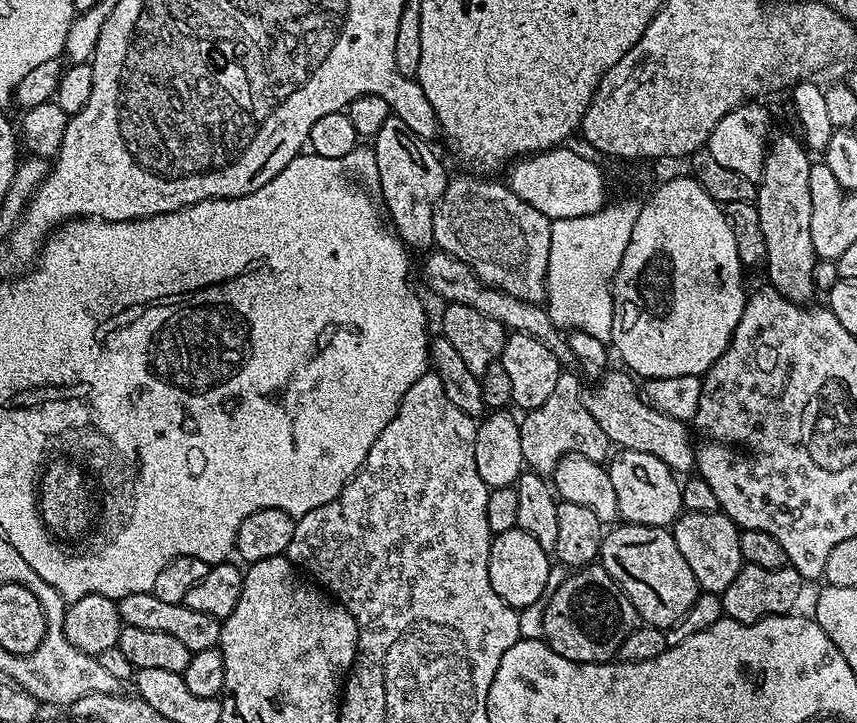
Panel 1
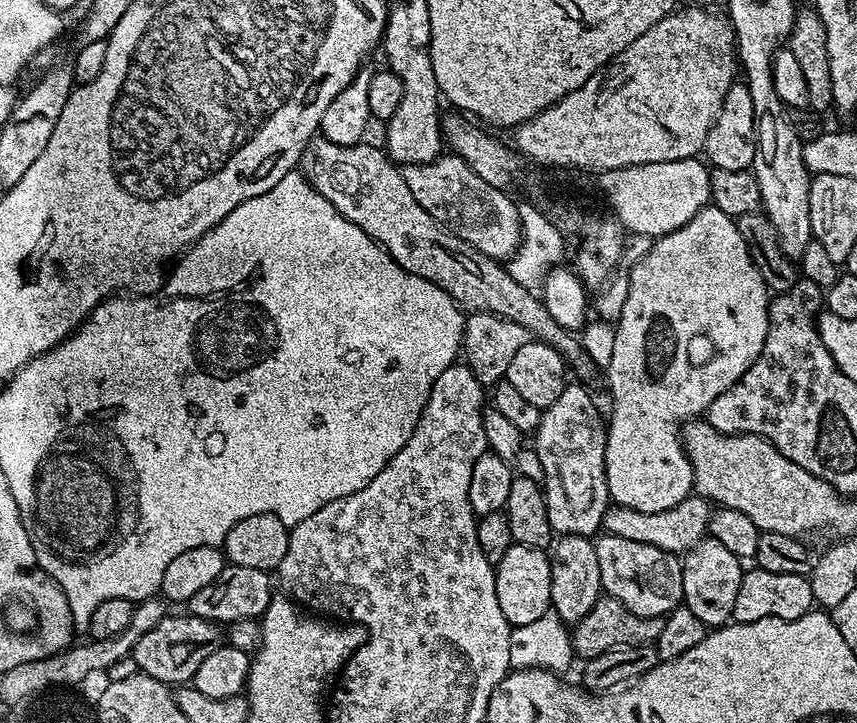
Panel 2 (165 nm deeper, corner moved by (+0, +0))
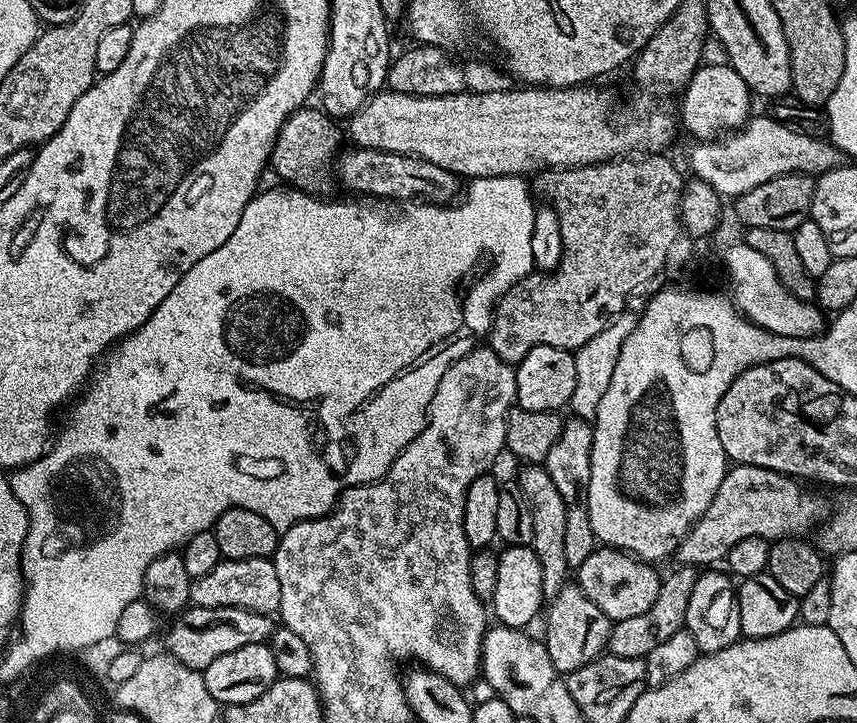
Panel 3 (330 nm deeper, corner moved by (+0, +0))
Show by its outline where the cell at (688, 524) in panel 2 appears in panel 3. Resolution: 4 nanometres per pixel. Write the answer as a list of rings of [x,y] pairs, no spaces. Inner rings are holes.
[[[749,464],[729,467],[710,506],[684,536],[678,549],[684,566],[716,566],[742,538],[762,538],[769,542],[785,538],[804,538],[825,519],[824,500],[807,492],[791,475]]]

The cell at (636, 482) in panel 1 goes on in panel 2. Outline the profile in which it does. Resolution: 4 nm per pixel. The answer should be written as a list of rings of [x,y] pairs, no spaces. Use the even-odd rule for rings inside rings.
[[[706,207],[698,210],[690,222],[670,234],[659,237],[653,243],[650,251],[645,256],[631,265],[632,273],[626,276],[628,289],[626,290],[626,303],[622,305],[622,314],[615,321],[616,337],[614,338],[614,354],[610,354],[610,362],[606,365],[608,372],[608,392],[612,395],[612,417],[606,420],[608,429],[608,441],[606,442],[606,482],[608,494],[613,505],[621,504],[627,508],[633,508],[639,512],[657,512],[658,510],[670,510],[678,506],[693,491],[692,467],[688,456],[684,452],[682,443],[682,425],[701,414],[707,413],[708,408],[734,382],[750,370],[750,366],[762,354],[762,346],[766,342],[768,333],[768,306],[770,303],[769,289],[762,282],[762,274],[752,265],[750,250],[746,250],[746,242],[742,234],[738,234],[738,226],[733,217],[722,214],[722,210],[714,207]]]

